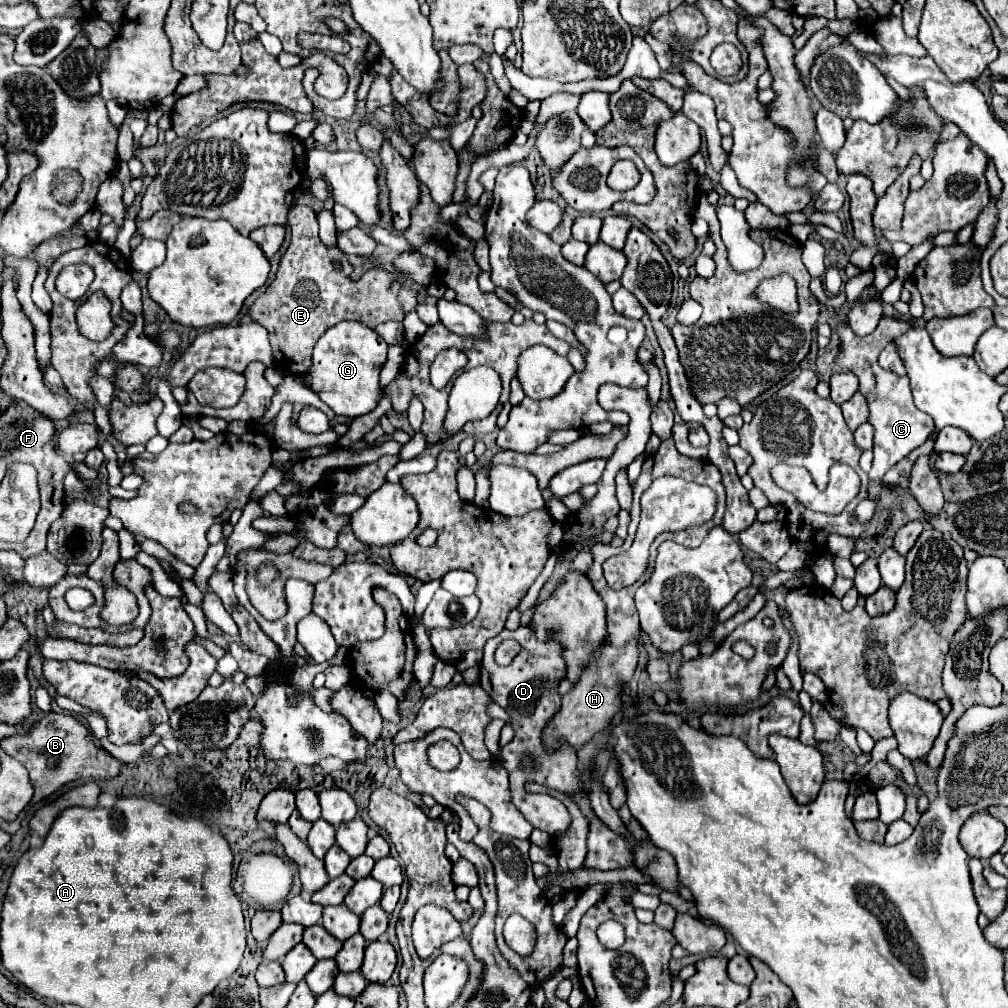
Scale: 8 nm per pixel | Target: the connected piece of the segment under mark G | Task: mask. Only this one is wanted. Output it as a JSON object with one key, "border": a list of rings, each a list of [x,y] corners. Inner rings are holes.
{"border":[[[340,322],[332,326],[316,344],[312,356],[312,368],[304,378],[312,384],[312,390],[326,402],[338,416],[356,418],[372,412],[380,398],[380,370],[386,362],[388,344],[362,322]]]}

